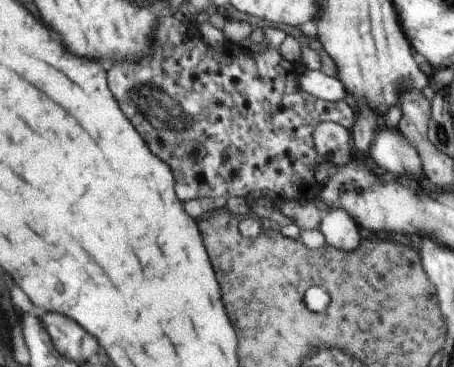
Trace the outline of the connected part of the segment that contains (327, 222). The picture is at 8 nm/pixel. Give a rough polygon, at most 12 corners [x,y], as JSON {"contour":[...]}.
{"contour":[[342,210],[325,212],[318,230],[329,246],[346,252],[362,240]]}

